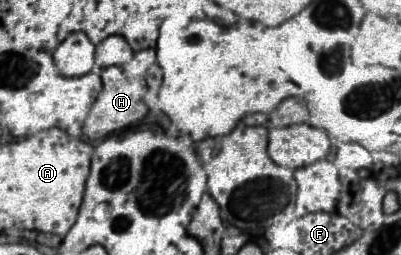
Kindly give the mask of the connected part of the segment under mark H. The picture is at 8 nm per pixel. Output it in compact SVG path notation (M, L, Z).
M108 66L100 72L100 78L102 78L102 92L98 94L98 98L94 100L92 108L90 108L90 114L84 122L84 136L90 138L92 142L98 142L98 140L104 140L108 134L116 132L116 130L122 130L138 120L142 120L146 114L148 114L148 108L146 104L142 102L142 92L144 92L144 86L138 82L138 80L130 80L124 76L124 72L118 68L118 66Z

